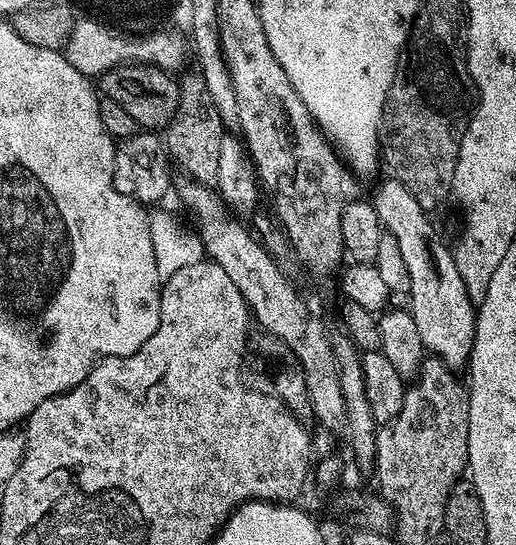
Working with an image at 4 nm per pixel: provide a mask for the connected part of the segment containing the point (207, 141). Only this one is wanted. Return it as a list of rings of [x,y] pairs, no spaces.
[[[200,74],[188,75],[184,76],[185,80],[180,80],[181,103],[164,132],[163,142],[172,162],[176,166],[178,163],[185,170],[182,172],[188,178],[206,185],[213,185],[219,177],[219,141],[227,128],[221,122],[213,104],[209,102]]]

